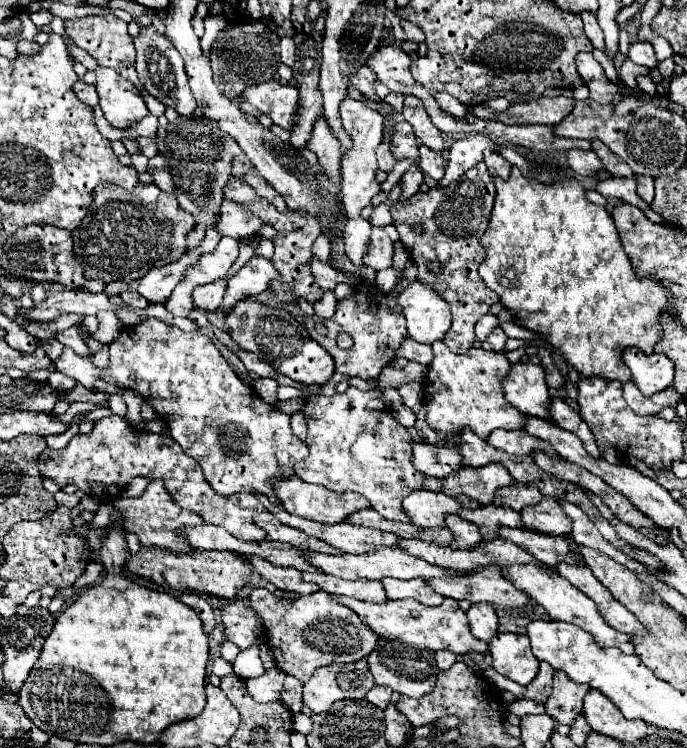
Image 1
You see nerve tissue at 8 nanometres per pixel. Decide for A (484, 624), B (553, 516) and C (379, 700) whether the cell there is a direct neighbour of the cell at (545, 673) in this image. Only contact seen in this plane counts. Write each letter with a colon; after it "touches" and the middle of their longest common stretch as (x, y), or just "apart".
A: apart
B: apart
C: apart

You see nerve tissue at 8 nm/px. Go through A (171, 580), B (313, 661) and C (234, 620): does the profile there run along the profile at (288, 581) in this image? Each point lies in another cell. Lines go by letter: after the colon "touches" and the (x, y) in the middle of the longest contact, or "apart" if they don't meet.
A: touches (249, 563)
B: touches (310, 593)
C: apart

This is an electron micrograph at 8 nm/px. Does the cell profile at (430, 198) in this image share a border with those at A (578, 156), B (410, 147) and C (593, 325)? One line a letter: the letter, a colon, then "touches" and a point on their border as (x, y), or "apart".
A: apart
B: apart
C: touches (483, 246)

